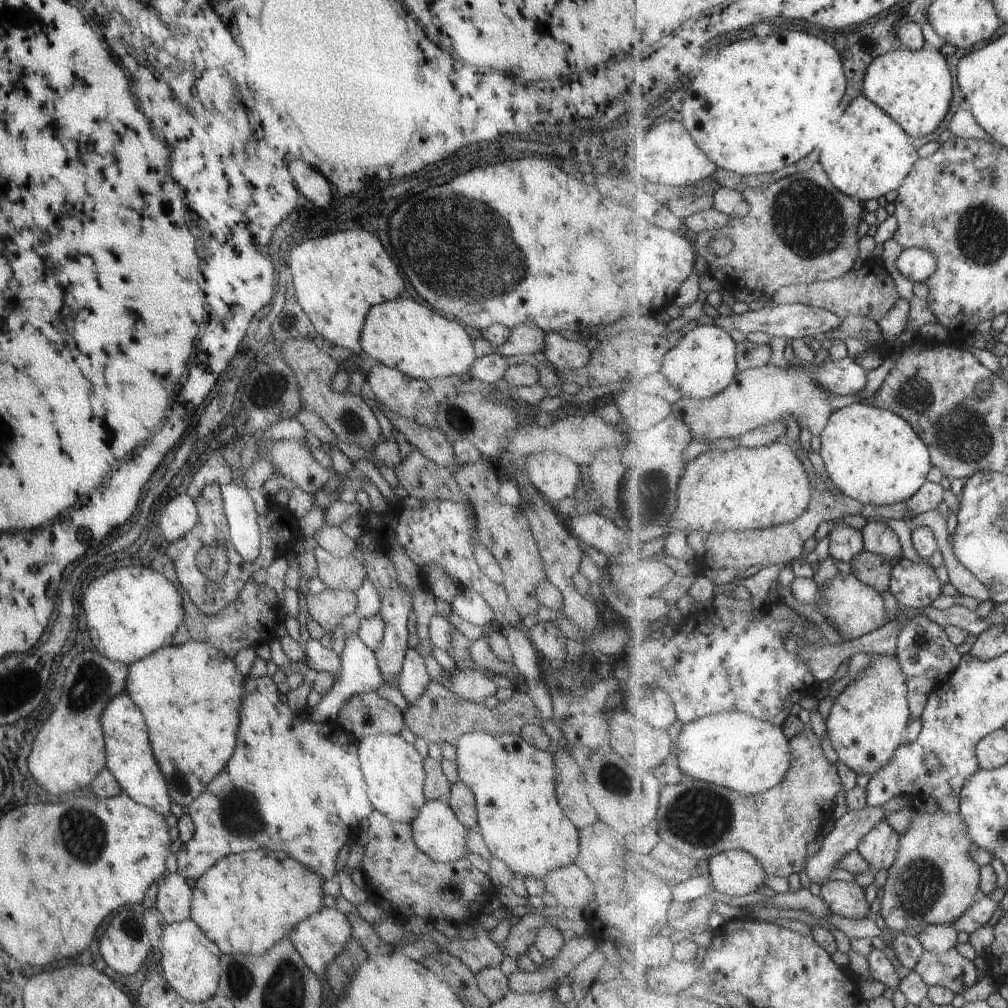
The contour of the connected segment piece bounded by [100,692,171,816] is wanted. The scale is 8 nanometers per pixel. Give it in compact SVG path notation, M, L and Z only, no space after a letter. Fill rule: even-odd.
M120 692L107 702L103 712L100 714L100 727L104 740L104 768L113 775L120 789L131 798L133 802L146 806L156 813L165 816L167 812L170 812L171 802L149 744L143 715L137 706L131 702L127 694Z

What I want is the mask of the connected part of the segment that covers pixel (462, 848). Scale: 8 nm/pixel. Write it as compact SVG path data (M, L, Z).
M444 800L425 801L417 811L415 818L409 823L410 838L414 845L430 859L446 863L466 857L466 829Z

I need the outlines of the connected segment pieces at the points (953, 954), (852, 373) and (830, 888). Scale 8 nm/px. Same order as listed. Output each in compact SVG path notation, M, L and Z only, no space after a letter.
M958 947L942 953L925 951L914 969L929 986L942 986L955 994L963 994L981 978L975 962L968 959Z
M845 357L823 361L812 370L812 376L830 394L855 396L865 386L867 371L854 359Z
M827 881L819 894L834 910L834 914L859 919L872 918L865 889L854 881Z

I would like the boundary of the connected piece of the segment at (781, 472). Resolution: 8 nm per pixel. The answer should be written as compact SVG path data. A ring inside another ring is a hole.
M775 441L762 447L738 446L730 451L724 449L711 449L699 455L692 461L687 462L686 471L678 484L678 505L671 520L668 522L669 528L685 529L691 532L696 530L705 530L706 533L727 533L729 531L737 532L753 529L770 529L784 524L789 524L809 508L812 501L812 487L813 482L811 480L811 473L808 470L805 470L803 462L799 460L799 455L797 455L787 444Z

